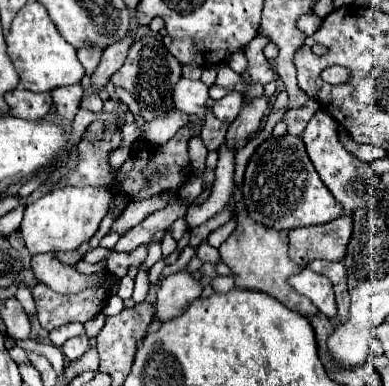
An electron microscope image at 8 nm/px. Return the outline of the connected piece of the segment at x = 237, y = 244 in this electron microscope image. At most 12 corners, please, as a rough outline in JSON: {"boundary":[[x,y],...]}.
{"boundary":[[239,201],[219,247],[239,289],[267,293],[299,315],[317,313],[287,283],[287,233],[253,221]]}

